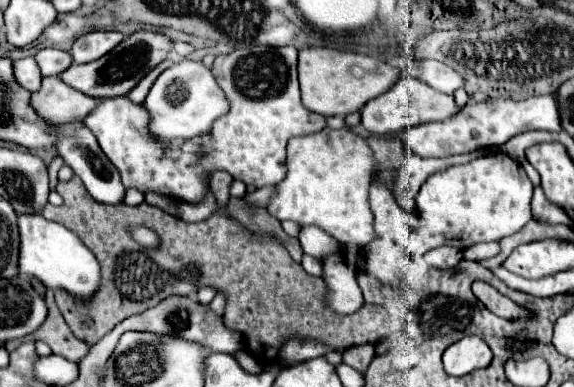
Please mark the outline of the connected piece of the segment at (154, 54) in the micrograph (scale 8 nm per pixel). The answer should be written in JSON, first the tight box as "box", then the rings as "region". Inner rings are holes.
{"box":[60,31,174,97],"region":[[[136,31],[118,43],[118,47],[114,47],[110,53],[106,53],[106,57],[86,65],[72,65],[64,71],[64,75],[60,75],[60,79],[90,97],[120,97],[136,87],[136,83],[146,77],[146,73],[166,59],[166,55],[172,51],[172,43],[174,41],[164,33]]]}

